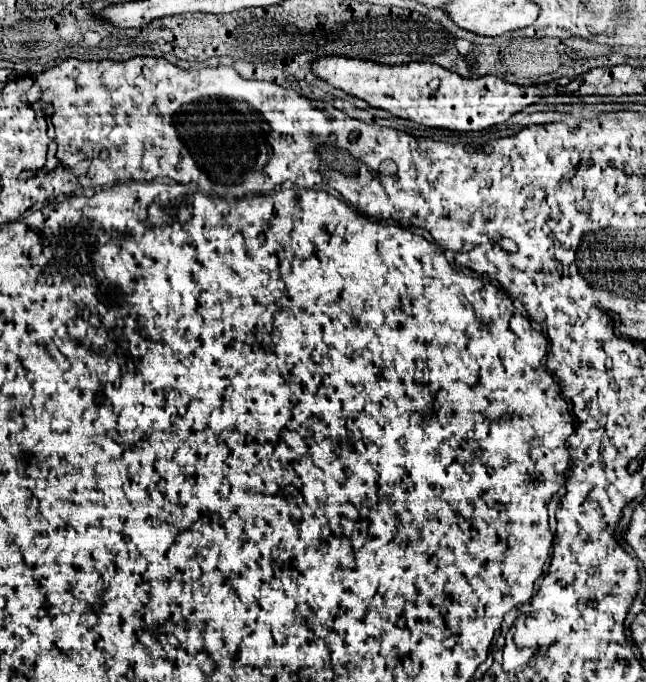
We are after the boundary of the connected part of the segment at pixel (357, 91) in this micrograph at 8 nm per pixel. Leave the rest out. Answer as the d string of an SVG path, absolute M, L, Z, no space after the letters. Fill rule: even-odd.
M322 57L312 63L314 73L344 93L358 97L370 107L390 111L394 117L410 119L432 129L448 131L482 131L502 125L524 105L514 105L514 85L500 81L494 75L480 79L464 79L434 63L406 63L406 65L380 65L374 61Z

